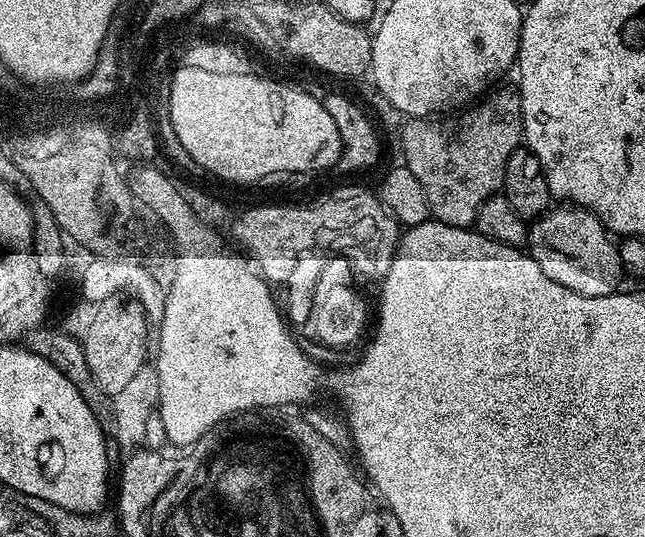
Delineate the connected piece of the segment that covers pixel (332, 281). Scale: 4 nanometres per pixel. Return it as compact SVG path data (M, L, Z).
M330 256L325 260L320 272L317 271L310 292L313 294L312 302L302 326L301 337L306 342L308 340L326 348L344 348L361 338L366 328L368 310L354 286L354 269L349 261L342 256Z

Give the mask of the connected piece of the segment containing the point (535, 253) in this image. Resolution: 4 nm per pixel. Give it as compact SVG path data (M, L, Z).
M552 206L544 215L531 221L529 228L532 229L528 232L526 248L534 262L542 266L542 274L554 278L554 282L566 286L566 290L574 290L574 294L586 294L586 298L602 298L621 291L620 280L625 279L625 274L620 261L620 249L602 221L592 212L575 206Z

